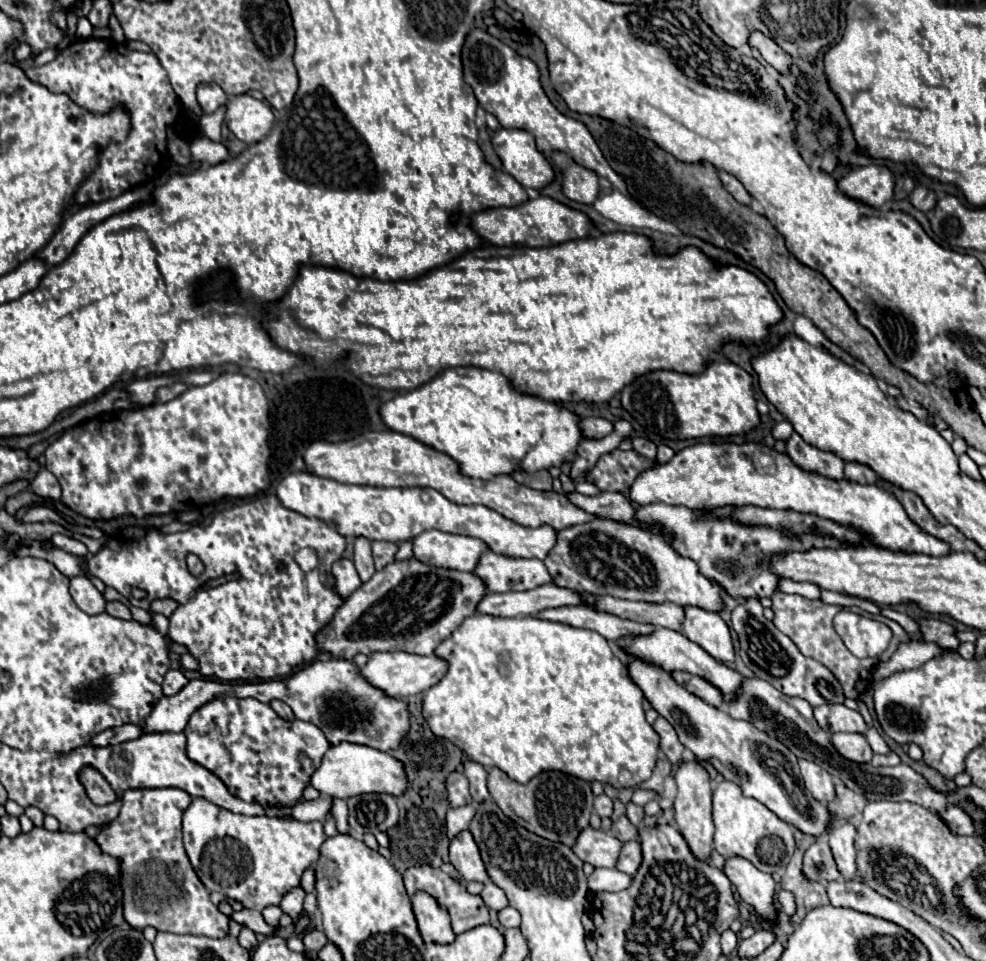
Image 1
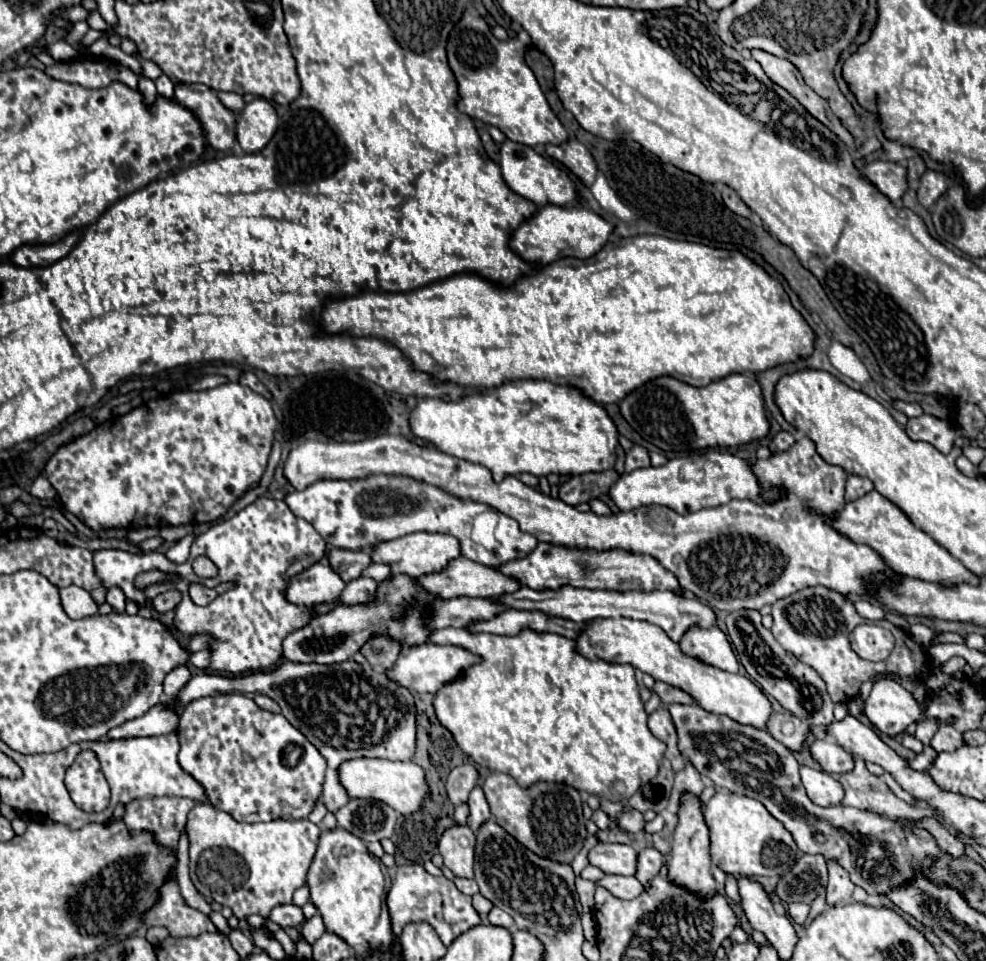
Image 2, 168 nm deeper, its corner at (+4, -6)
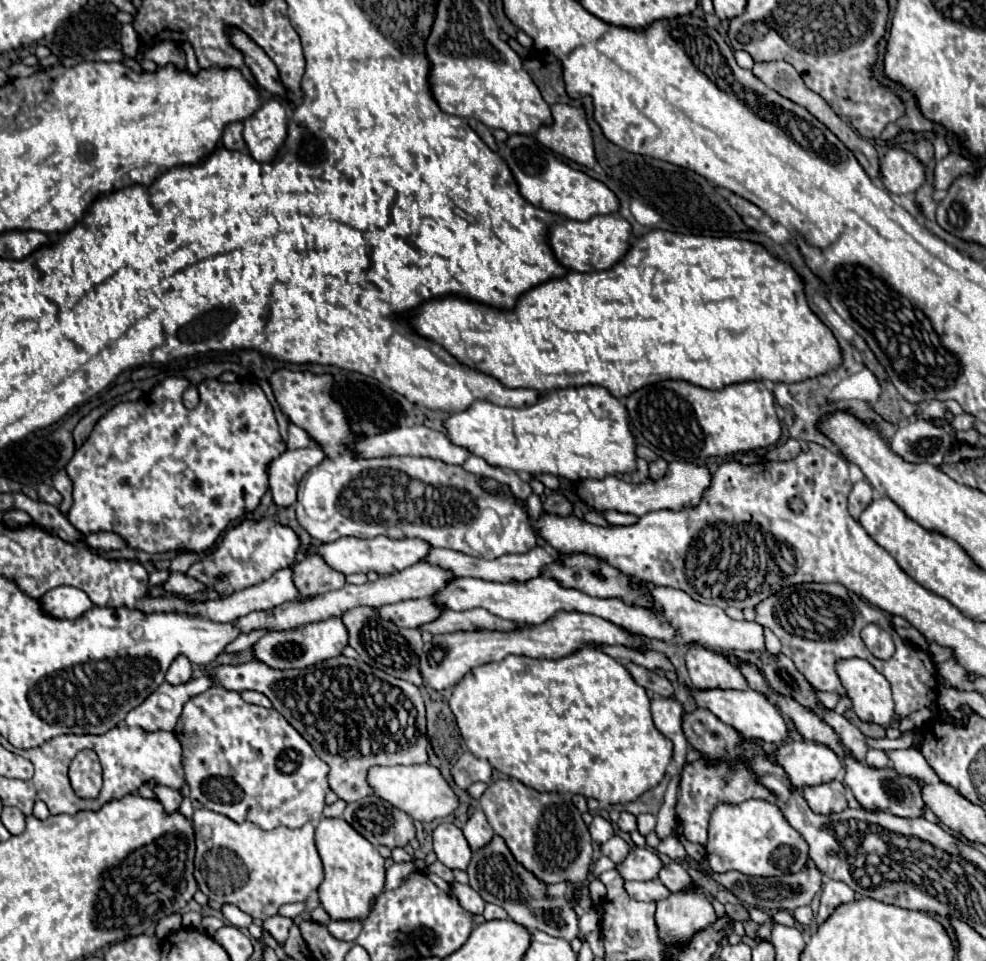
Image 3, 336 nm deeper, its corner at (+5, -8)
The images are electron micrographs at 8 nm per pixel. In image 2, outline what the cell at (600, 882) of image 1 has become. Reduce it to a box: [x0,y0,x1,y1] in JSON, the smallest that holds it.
[596,874,642,900]

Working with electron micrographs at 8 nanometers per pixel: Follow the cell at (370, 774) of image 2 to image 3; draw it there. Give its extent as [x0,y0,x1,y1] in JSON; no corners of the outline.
[369,764,459,822]

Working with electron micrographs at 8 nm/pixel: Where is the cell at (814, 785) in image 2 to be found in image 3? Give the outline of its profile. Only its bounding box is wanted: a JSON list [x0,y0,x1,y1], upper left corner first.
[803,780,847,814]

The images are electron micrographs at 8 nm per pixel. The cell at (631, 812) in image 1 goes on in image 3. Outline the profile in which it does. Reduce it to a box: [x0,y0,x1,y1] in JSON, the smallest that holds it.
[617,812,637,832]

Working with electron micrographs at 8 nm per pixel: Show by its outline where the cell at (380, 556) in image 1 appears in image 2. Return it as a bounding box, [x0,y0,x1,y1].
[328,548,372,582]

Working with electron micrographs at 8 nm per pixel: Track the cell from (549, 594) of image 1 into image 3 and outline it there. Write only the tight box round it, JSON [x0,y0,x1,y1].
[377,598,443,628]

